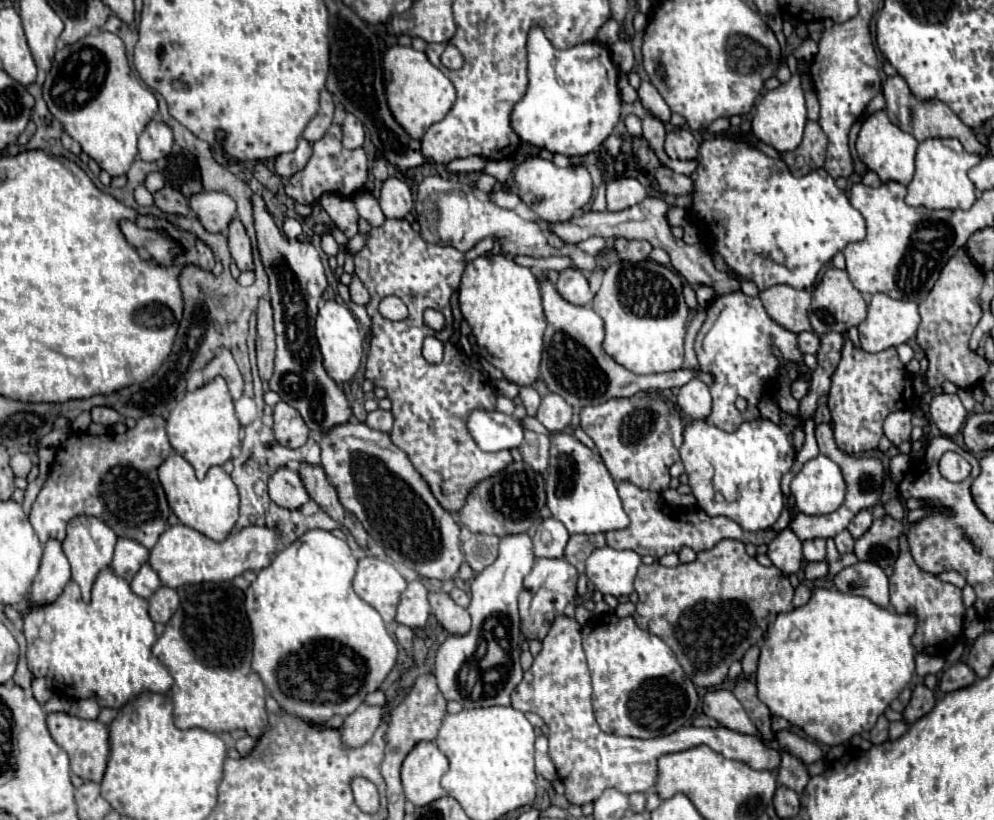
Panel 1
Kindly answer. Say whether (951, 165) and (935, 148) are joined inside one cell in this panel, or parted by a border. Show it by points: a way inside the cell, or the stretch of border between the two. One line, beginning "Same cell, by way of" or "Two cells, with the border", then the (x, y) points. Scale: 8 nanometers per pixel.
Same cell, by way of (952, 164)

